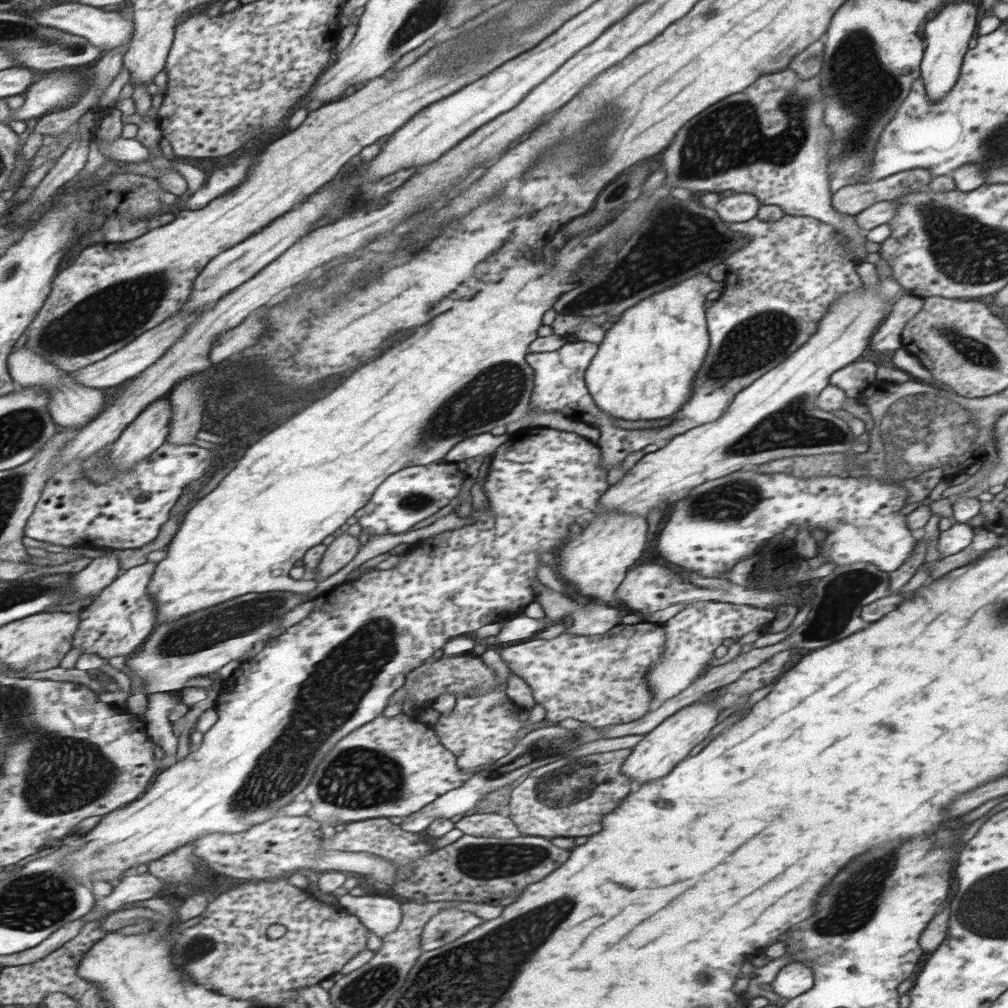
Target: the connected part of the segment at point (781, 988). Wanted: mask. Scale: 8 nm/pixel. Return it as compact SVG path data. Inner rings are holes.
M793 962L782 966L771 979L771 992L781 997L781 1002L804 995L812 987L813 968L807 968L801 962Z

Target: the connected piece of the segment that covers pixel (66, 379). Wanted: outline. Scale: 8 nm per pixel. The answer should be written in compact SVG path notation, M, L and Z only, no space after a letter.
M26 345L21 348L13 349L8 360L9 372L15 383L23 388L45 388L52 395L49 410L53 421L61 428L82 428L89 425L108 407L108 396L101 390L88 388L78 384L79 380L73 378L71 373L66 372L57 366L47 362L45 356L35 354L35 350L27 348Z

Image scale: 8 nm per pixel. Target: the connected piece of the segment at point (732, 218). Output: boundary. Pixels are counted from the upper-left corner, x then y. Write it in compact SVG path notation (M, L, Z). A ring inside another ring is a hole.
M735 193L717 201L712 209L724 223L745 222L756 216L759 205L753 194Z

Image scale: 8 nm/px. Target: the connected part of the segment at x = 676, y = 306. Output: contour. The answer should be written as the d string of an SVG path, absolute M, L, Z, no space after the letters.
M695 274L675 284L675 288L667 288L627 308L601 340L599 350L584 375L584 384L597 408L621 420L655 420L677 413L683 402L692 396L693 376L701 368L709 346L703 316L703 296L713 291L722 293L722 287L722 282L711 282L707 274Z

